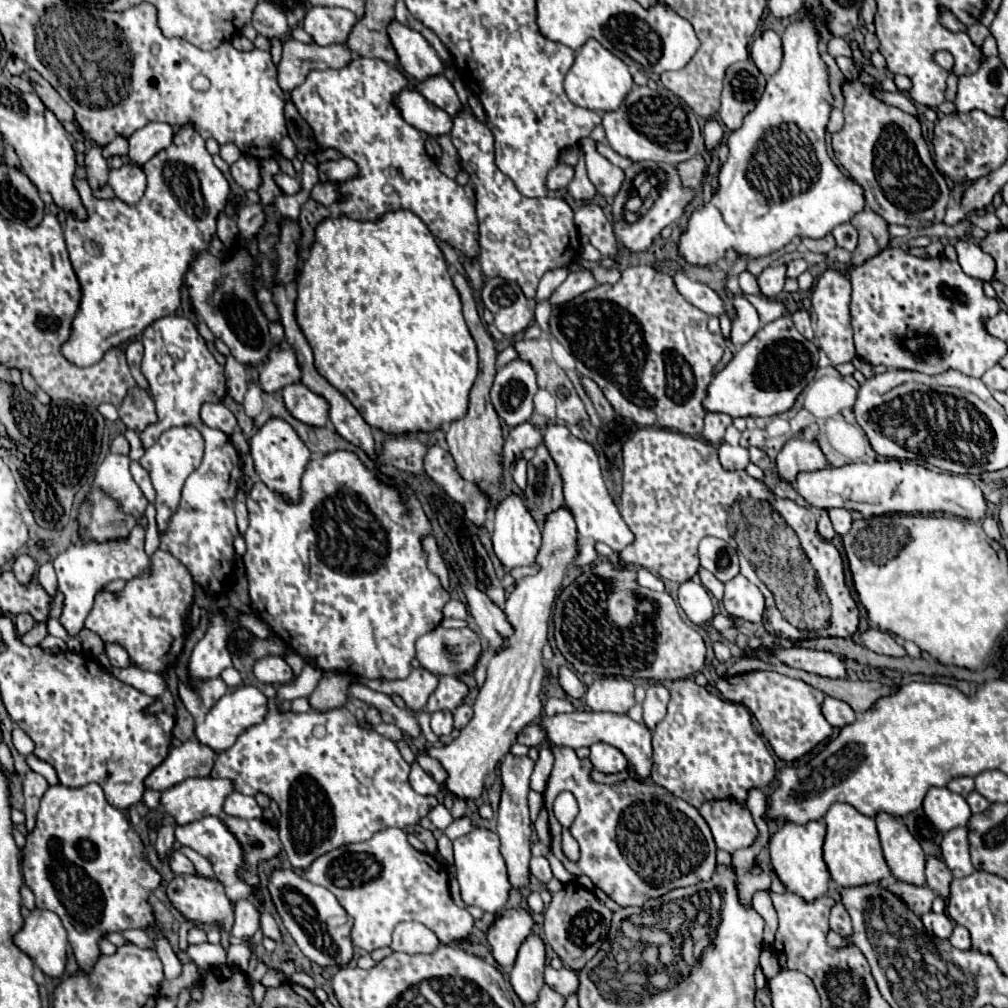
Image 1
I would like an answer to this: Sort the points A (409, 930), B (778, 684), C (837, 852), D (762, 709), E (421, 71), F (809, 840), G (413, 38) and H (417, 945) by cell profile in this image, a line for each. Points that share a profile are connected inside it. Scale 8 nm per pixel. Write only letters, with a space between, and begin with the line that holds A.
A H
B D
C
E G
F

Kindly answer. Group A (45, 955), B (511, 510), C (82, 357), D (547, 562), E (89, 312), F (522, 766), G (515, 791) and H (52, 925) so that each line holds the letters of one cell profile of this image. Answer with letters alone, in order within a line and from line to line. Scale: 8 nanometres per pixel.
A H
B
C E
D
F G

